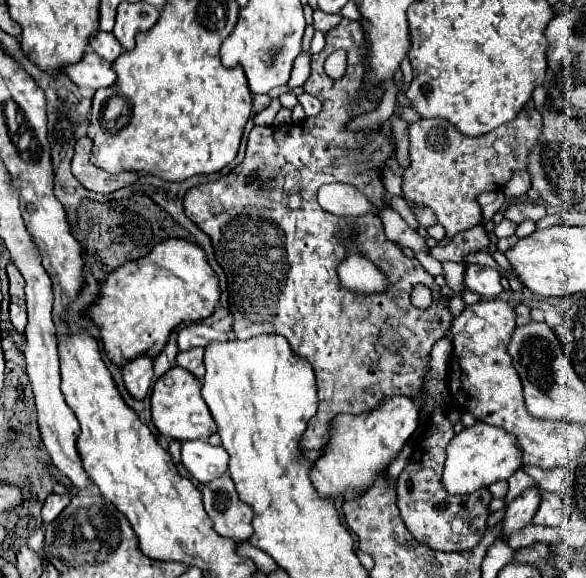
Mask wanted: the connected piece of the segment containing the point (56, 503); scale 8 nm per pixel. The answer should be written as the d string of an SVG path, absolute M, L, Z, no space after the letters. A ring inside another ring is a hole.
M51 493L43 505L43 521L45 523L53 521L69 505L69 501L71 501L71 495L67 495L67 493L63 493L63 495Z

